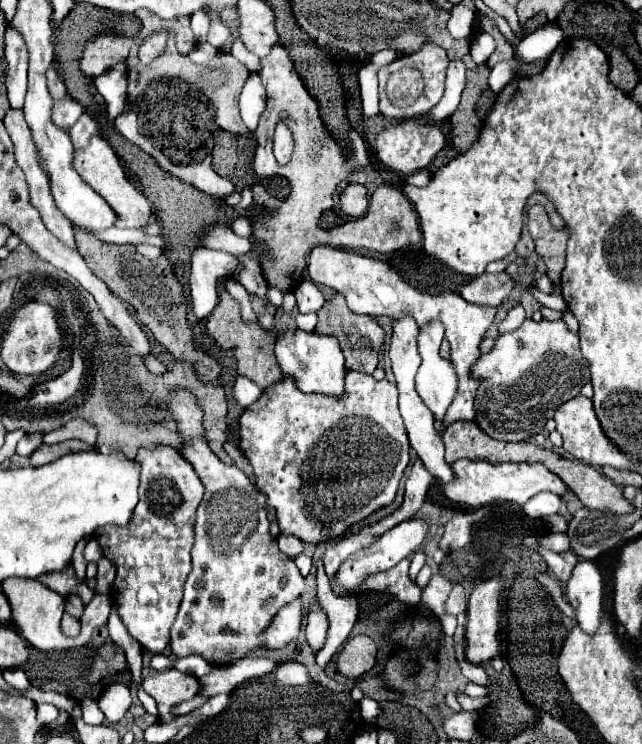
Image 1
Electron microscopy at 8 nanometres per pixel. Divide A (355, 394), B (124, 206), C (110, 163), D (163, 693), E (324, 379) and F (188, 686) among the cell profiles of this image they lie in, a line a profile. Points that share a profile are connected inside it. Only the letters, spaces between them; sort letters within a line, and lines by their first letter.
A
B C
D F
E

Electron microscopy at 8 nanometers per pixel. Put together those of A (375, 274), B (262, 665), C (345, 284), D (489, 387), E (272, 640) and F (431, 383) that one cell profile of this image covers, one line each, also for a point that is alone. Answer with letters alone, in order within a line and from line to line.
A C
B
D
E
F

